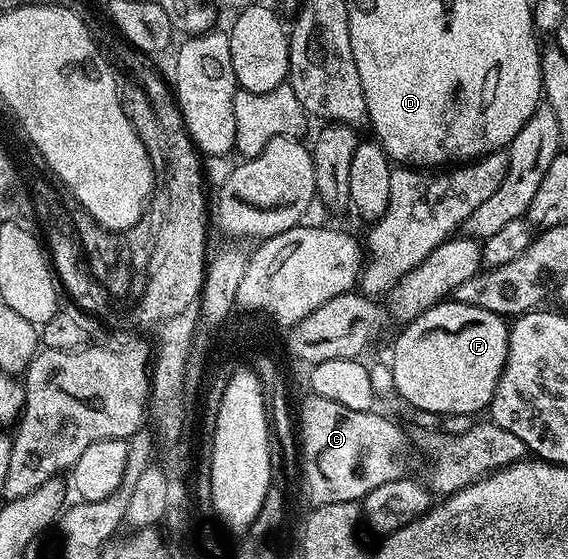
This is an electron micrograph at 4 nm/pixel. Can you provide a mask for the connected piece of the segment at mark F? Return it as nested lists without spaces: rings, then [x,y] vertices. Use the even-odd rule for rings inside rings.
[[[443,301],[420,313],[420,317],[405,324],[399,331],[402,332],[394,343],[394,359],[390,363],[394,374],[394,391],[402,394],[403,401],[411,403],[415,412],[431,411],[449,417],[474,415],[489,408],[508,357],[510,328],[503,316],[488,309]]]

